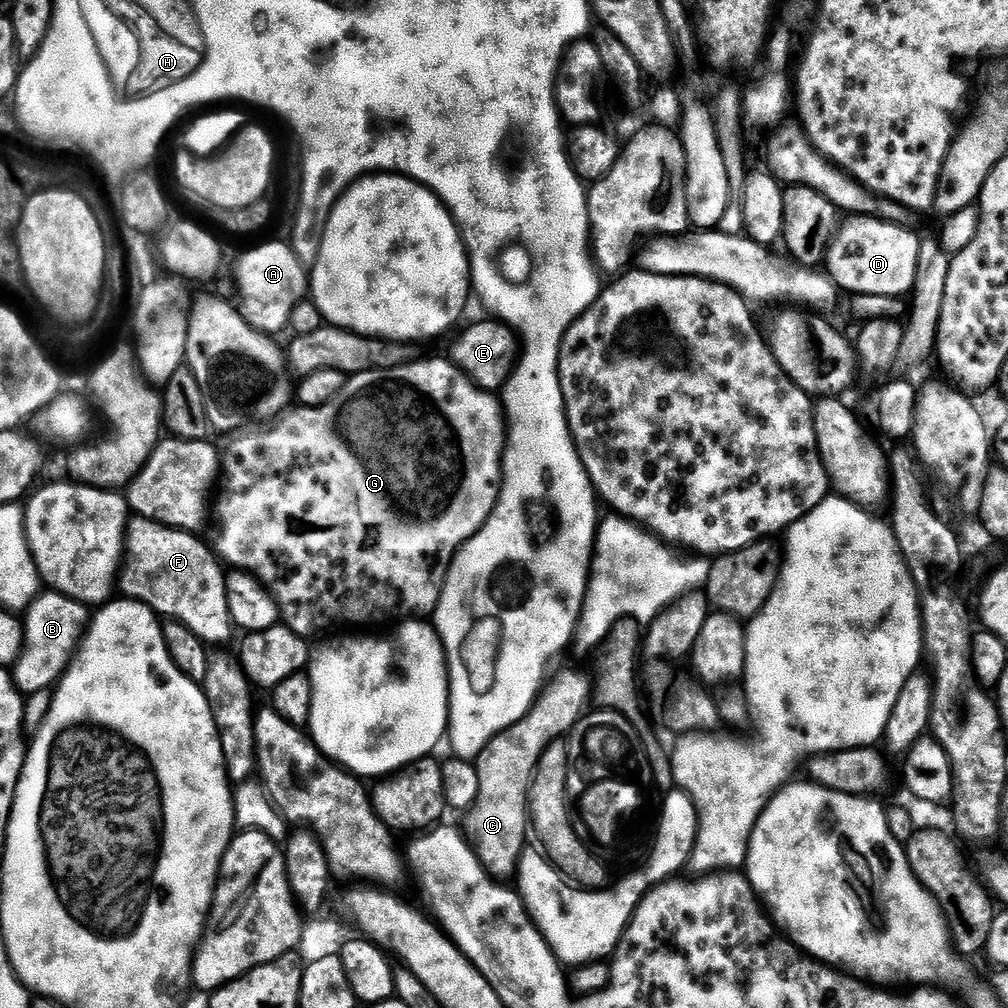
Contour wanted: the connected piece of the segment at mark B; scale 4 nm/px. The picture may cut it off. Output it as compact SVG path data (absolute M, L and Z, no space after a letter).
M49 591L38 596L29 605L24 618L24 652L13 669L13 680L23 695L53 687L68 670L90 622L89 609L59 592Z

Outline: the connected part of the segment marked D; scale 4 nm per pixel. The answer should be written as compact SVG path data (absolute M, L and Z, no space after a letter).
M853 215L851 218L845 219L848 220L839 225L836 230L836 235L832 237L832 243L828 245L828 254L826 257L826 272L827 275L831 276L833 282L836 283L837 289L843 290L844 288L851 294L856 296L871 296L873 298L879 298L879 296L904 296L907 297L909 293L913 291L915 286L915 276L916 271L918 270L919 262L919 248L921 246L922 240L921 237L916 237L910 229L904 228L908 226L901 226L896 222L889 222L887 220L877 220L875 216L858 216Z

